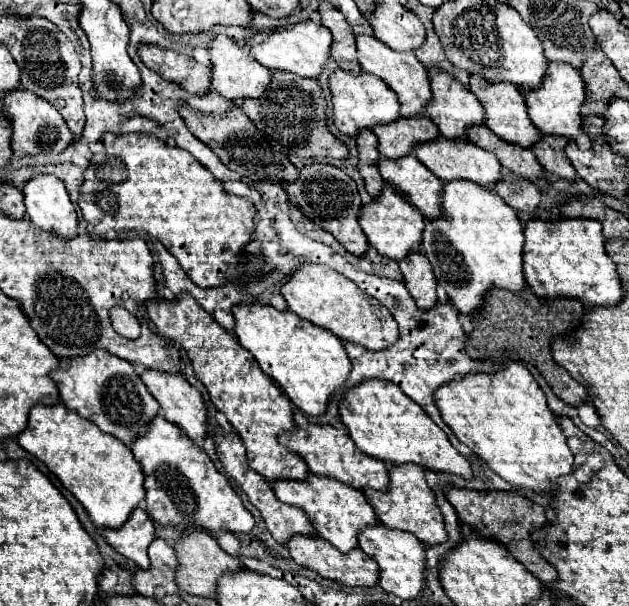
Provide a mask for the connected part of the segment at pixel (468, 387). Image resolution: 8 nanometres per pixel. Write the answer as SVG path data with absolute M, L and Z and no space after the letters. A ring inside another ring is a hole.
M511 361L511 363L507 365L505 371L499 371L499 373L495 373L495 375L477 373L477 375L457 377L453 383L447 383L447 385L443 385L443 387L439 387L439 389L435 391L435 403L437 403L437 407L439 407L441 415L443 415L443 419L447 421L447 425L451 427L451 431L455 433L455 437L457 437L461 443L469 445L471 451L473 451L475 455L479 455L479 457L481 457L481 459L483 459L499 477L503 477L505 481L509 481L513 487L529 489L529 491L535 491L535 493L549 493L549 491L555 491L555 489L559 487L559 477L571 475L573 469L575 469L575 467L573 467L573 453L571 453L571 449L567 447L567 437L565 437L563 429L557 425L557 415L549 409L547 397L545 397L543 389L539 387L539 383L535 381L535 377L533 377L521 363L517 363L517 361Z

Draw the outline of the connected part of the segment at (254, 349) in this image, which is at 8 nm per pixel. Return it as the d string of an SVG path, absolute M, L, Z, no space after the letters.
M241 303L233 309L233 317L239 343L257 359L285 395L309 417L325 415L331 395L343 387L353 369L343 341L331 331L303 321L291 311L281 313L261 303Z

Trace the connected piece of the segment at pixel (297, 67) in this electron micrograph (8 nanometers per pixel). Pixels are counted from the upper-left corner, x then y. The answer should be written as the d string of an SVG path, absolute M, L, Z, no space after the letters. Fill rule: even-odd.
M303 21L297 25L291 25L289 29L277 29L277 31L263 31L257 33L249 39L251 45L251 55L265 67L269 69L281 69L281 71L289 71L307 79L317 79L323 69L325 69L325 61L331 57L331 43L333 37L331 33L313 21Z

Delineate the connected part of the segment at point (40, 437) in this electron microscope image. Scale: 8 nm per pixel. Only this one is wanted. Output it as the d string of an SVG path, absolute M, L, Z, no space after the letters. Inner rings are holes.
M63 403L57 405L35 405L29 413L27 429L19 435L19 445L35 455L39 461L43 461L51 473L57 475L57 479L63 483L65 489L69 489L81 505L87 509L89 517L99 529L119 529L127 523L131 511L145 499L145 487L143 487L143 471L141 465L135 461L133 453L125 443L115 439L113 435L103 433L95 423L89 419L79 417L75 411L67 409Z

